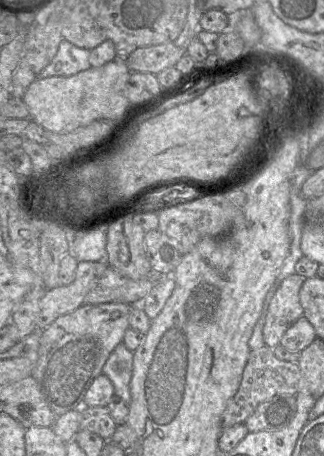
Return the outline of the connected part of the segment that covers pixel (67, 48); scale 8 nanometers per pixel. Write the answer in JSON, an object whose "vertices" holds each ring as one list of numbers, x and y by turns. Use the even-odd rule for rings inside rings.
{"vertices":[[63,39,53,60,38,75,38,78,72,76,90,69,91,50,75,46]]}

